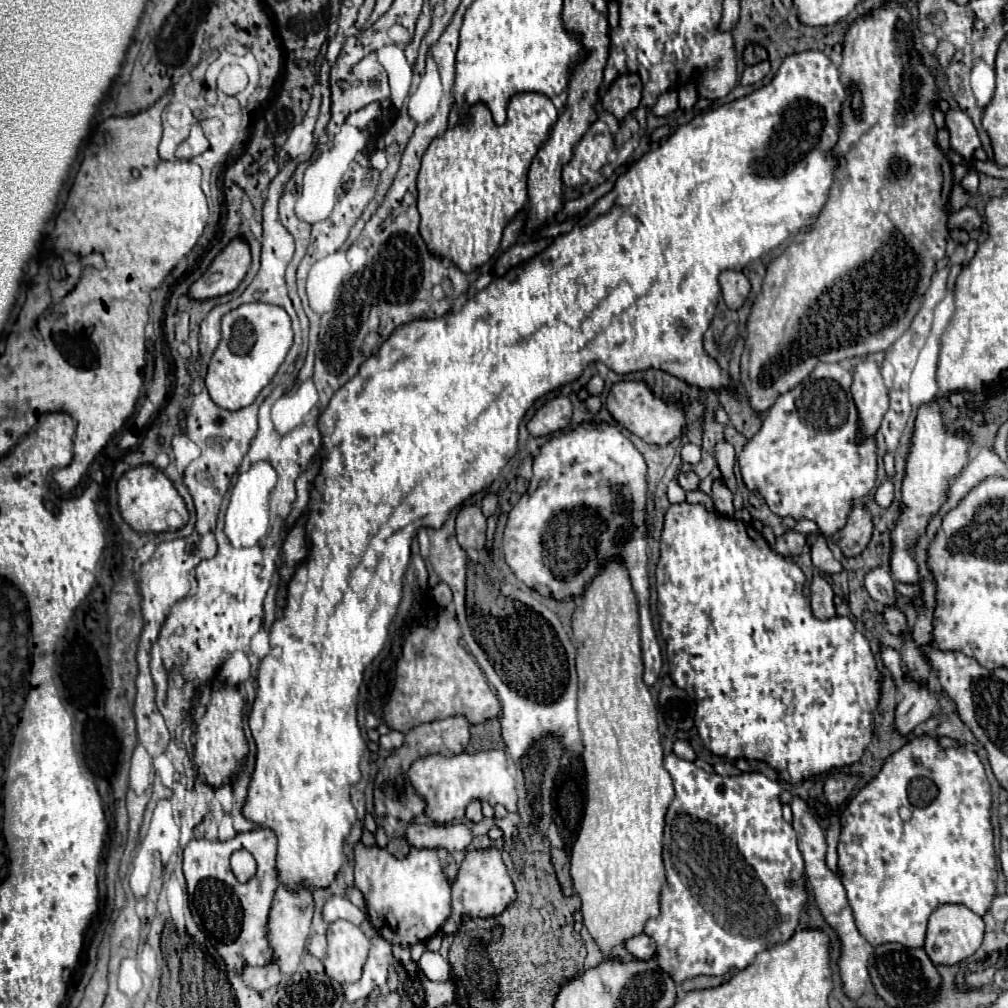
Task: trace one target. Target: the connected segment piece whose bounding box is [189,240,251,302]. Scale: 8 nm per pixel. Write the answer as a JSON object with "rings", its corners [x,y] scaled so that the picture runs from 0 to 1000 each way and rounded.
{"rings":[[[229,238],[225,246],[209,260],[207,268],[188,286],[188,296],[201,300],[231,290],[243,276],[249,252],[241,238]]]}

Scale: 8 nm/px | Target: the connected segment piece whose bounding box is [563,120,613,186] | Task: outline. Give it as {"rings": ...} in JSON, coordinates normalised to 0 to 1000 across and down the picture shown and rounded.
{"rings":[[[590,119],[578,137],[568,147],[568,157],[559,165],[559,183],[563,185],[576,185],[580,183],[580,175],[576,173],[578,167],[596,169],[602,161],[602,153],[608,147],[608,135],[598,119]]]}

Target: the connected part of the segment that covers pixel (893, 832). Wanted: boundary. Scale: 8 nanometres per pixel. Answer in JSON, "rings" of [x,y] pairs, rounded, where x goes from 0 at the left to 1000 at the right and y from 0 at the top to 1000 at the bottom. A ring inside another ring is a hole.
{"rings":[[[926,730],[908,732],[884,748],[874,766],[840,796],[834,806],[834,831],[830,837],[832,869],[840,883],[850,923],[864,938],[878,935],[890,935],[900,940],[916,938],[920,913],[934,897],[957,897],[971,909],[979,905],[989,871],[985,867],[987,843],[981,802],[981,776],[969,748],[959,740],[936,744]],[[894,800],[906,806],[904,813],[896,815],[892,812]]]}

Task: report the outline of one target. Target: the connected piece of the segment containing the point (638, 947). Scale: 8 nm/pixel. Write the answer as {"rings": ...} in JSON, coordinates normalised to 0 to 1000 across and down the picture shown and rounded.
{"rings":[[[632,927],[620,933],[620,942],[634,952],[644,952],[650,948],[650,935],[642,927]]]}

